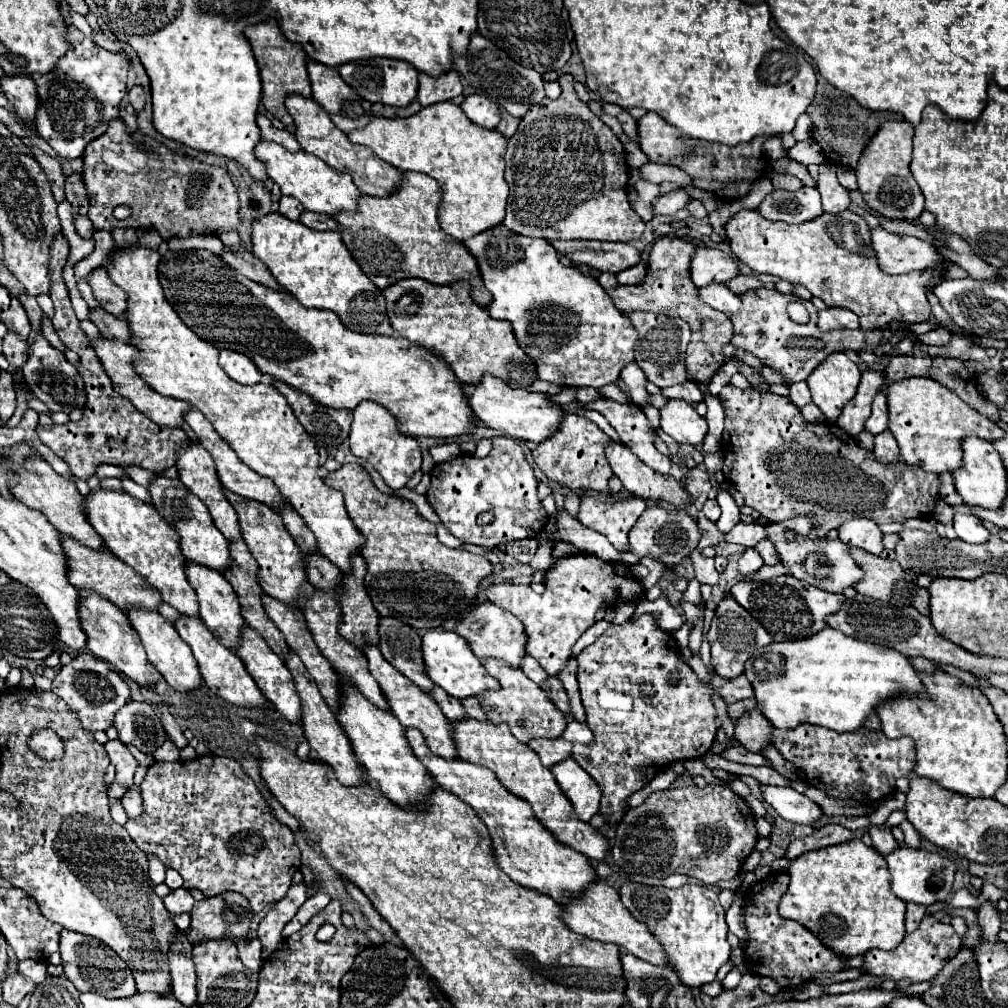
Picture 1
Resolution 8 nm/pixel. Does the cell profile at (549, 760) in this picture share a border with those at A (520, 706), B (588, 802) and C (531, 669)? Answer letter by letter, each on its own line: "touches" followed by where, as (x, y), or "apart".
A: touches (544, 737)
B: touches (560, 762)
C: apart

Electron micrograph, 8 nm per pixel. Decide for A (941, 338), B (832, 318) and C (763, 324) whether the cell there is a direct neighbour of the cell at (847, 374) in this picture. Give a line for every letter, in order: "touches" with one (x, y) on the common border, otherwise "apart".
A: apart
B: apart
C: touches (823, 361)

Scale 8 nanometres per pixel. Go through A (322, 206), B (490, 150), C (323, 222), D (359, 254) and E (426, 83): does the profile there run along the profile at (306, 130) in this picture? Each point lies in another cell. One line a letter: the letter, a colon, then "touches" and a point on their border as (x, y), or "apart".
A: touches (335, 168)
B: touches (374, 152)
C: apart
D: touches (388, 194)
E: apart

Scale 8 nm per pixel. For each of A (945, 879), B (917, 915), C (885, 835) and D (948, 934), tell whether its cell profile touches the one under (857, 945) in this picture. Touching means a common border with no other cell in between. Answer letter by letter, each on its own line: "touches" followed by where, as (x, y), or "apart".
A: touches (889, 884)
B: touches (904, 919)
C: touches (877, 852)
D: touches (885, 949)

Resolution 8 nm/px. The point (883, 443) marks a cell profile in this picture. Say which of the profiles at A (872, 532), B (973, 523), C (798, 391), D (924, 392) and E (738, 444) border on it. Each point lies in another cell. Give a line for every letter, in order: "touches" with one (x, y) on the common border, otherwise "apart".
A: apart
B: apart
C: apart
D: touches (896, 442)
E: touches (881, 461)

